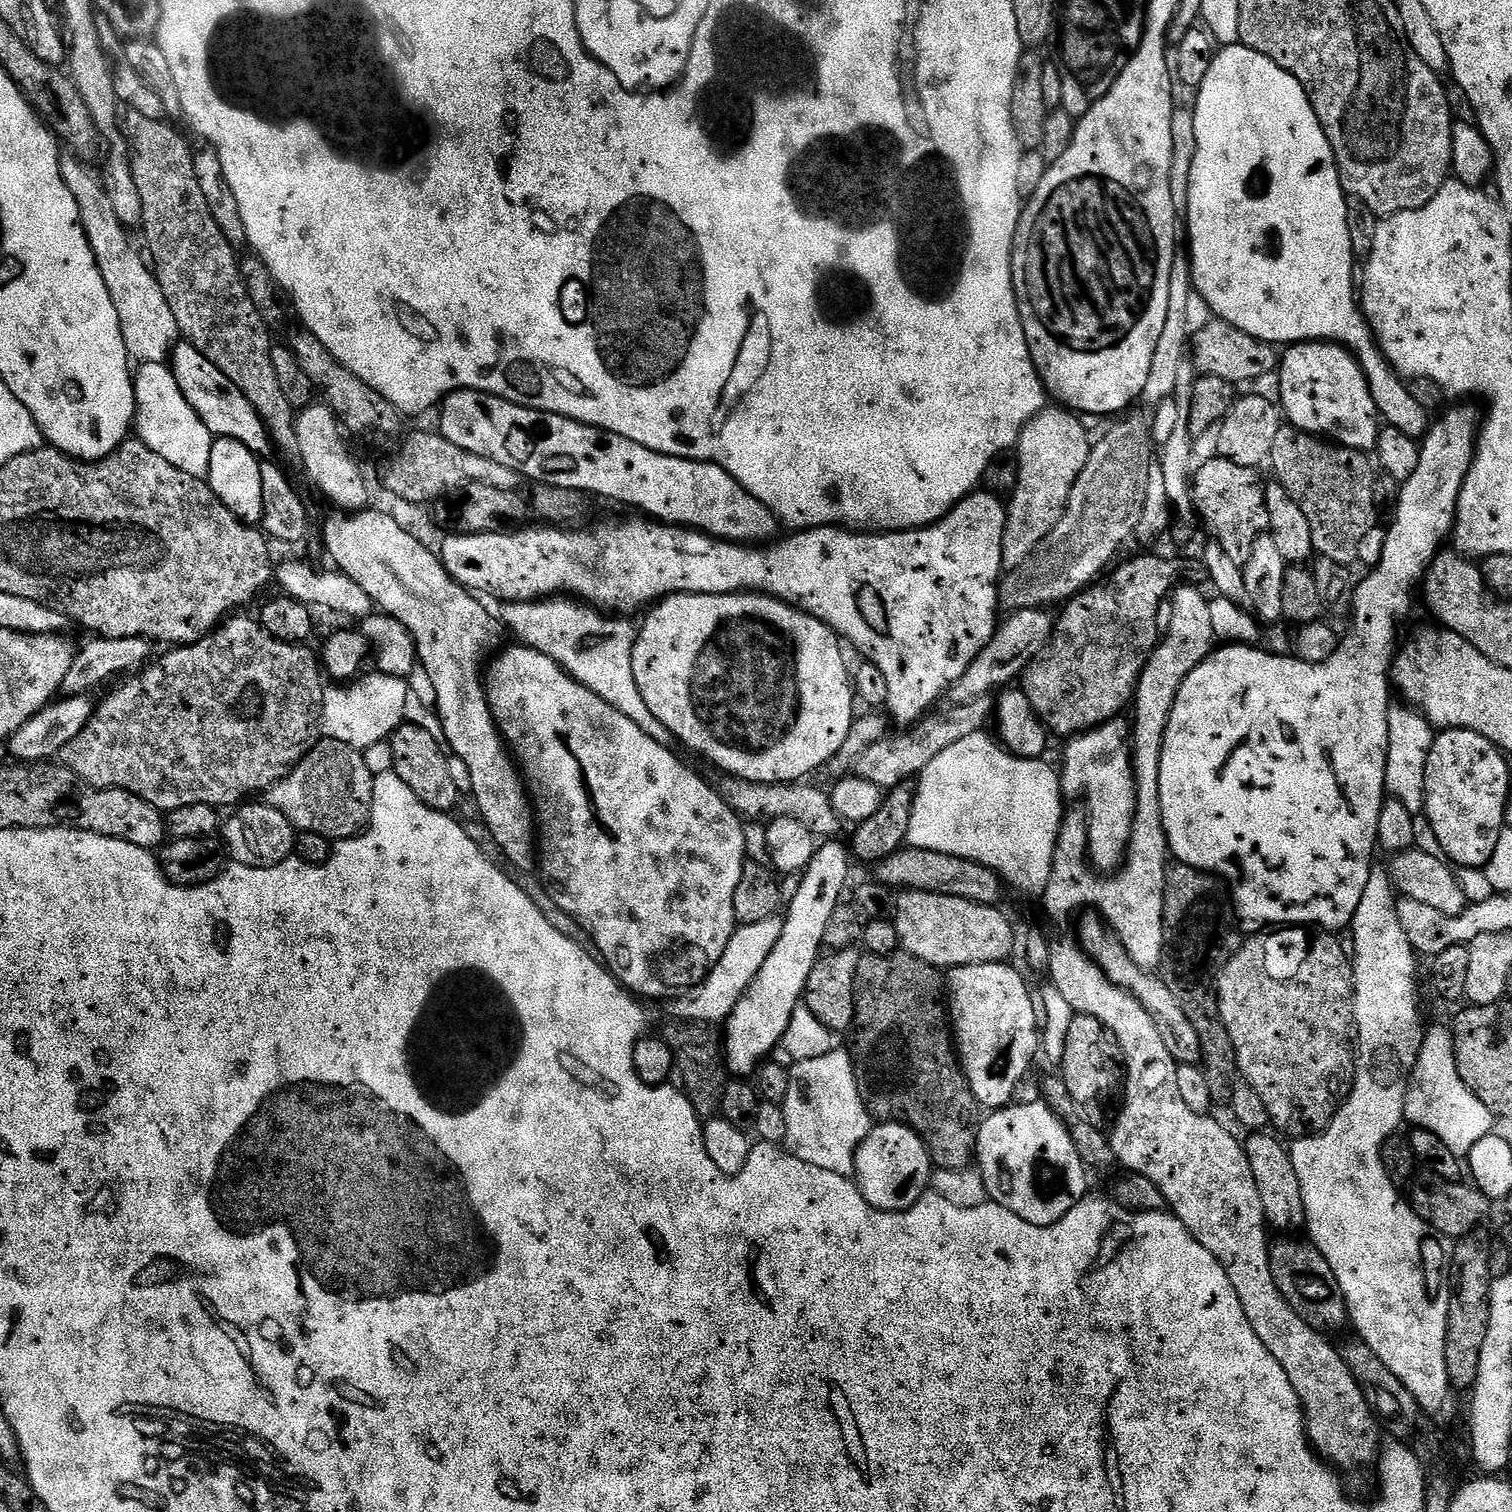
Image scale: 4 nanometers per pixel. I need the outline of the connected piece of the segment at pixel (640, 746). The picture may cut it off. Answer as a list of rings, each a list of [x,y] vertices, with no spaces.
[[[515,647],[506,649],[487,665],[488,705],[504,743],[522,773],[534,809],[534,823],[544,828],[544,869],[548,872],[548,880],[552,880],[556,902],[560,900],[560,904],[564,904],[566,914],[570,914],[570,918],[574,918],[586,930],[586,934],[592,936],[592,940],[600,940],[597,948],[604,948],[601,960],[612,960],[612,968],[616,968],[616,972],[620,972],[620,976],[624,976],[632,988],[652,992],[652,996],[664,1002],[668,996],[676,998],[692,988],[700,987],[718,958],[722,958],[722,950],[726,950],[738,927],[734,914],[734,890],[738,890],[742,870],[749,859],[744,837],[745,821],[737,816],[713,785],[711,788],[690,765],[683,764],[675,751],[660,746],[650,738],[650,734],[646,734],[646,730],[634,726],[626,714],[614,710],[614,706],[598,698],[598,694],[579,684],[559,664],[546,658],[546,654],[533,648]]]

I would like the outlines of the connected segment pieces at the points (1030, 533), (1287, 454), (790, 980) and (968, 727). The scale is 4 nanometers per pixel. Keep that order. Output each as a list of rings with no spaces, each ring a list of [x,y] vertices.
[[[1045,406],[1021,430],[1020,439],[1014,448],[1018,478],[1006,504],[1008,517],[1002,538],[1002,562],[1005,569],[1022,566],[1068,509],[1074,482],[1078,482],[1078,474],[1082,474],[1092,453],[1089,429],[1084,428],[1083,422],[1077,413],[1063,406]]]
[[[1282,426],[1278,430],[1278,438],[1274,438],[1270,465],[1272,464],[1273,470],[1276,471],[1275,479],[1290,494],[1292,501],[1302,506],[1302,514],[1306,514],[1306,522],[1310,522],[1310,538],[1316,547],[1317,557],[1325,556],[1330,558],[1330,562],[1355,565],[1362,538],[1366,538],[1366,534],[1370,534],[1370,530],[1377,527],[1374,486],[1378,472],[1373,461],[1368,459],[1369,457],[1363,452],[1313,436],[1311,432],[1303,432],[1291,426]]]
[[[824,842],[817,847],[814,858],[799,877],[800,885],[792,901],[789,904],[787,901],[782,938],[778,938],[770,958],[766,958],[762,970],[758,970],[754,982],[727,1018],[722,1032],[722,1048],[726,1060],[728,1056],[728,1068],[733,1077],[751,1077],[765,1063],[768,1057],[764,1056],[781,1047],[786,1026],[790,1026],[794,1010],[801,1007],[810,970],[814,970],[822,955],[826,926],[834,910],[841,907],[840,895],[848,884],[848,871],[853,864],[849,849],[836,843],[840,842]]]
[[[986,695],[974,702],[952,704],[945,712],[939,712],[925,716],[919,724],[905,731],[908,732],[905,736],[888,734],[883,740],[874,742],[870,750],[862,750],[854,765],[855,775],[861,776],[866,782],[874,782],[874,786],[885,790],[909,783],[913,778],[919,777],[920,772],[926,770],[926,766],[930,766],[930,762],[934,762],[938,754],[942,754],[942,750],[962,742],[962,738],[970,738],[970,734],[985,731],[984,723],[987,720],[989,723],[994,716],[994,700],[991,695]]]

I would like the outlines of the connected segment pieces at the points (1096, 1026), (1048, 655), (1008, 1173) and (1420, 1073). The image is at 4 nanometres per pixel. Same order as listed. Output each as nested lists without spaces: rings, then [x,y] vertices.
[[[1073,1015],[1070,1031],[1066,1034],[1066,1054],[1058,1066],[1058,1075],[1070,1090],[1070,1096],[1080,1109],[1081,1114],[1093,1122],[1100,1122],[1104,1116],[1104,1107],[1112,1095],[1122,1088],[1122,1068],[1118,1061],[1122,1053],[1110,1039],[1110,1033],[1098,1018]]]
[[[1136,556],[1133,560],[1128,560],[1116,573],[1112,576],[1109,584],[1097,583],[1095,586],[1089,587],[1087,590],[1080,592],[1063,605],[1064,613],[1055,617],[1052,636],[1048,644],[1041,650],[1040,655],[1036,659],[1029,662],[1024,670],[1022,677],[1022,690],[1026,694],[1026,698],[1030,698],[1030,706],[1034,706],[1036,716],[1041,724],[1053,737],[1064,736],[1063,738],[1071,738],[1079,736],[1081,732],[1088,732],[1092,728],[1100,728],[1104,724],[1109,724],[1111,720],[1117,719],[1121,715],[1120,712],[1124,707],[1133,703],[1136,689],[1140,682],[1140,675],[1144,673],[1144,667],[1148,665],[1148,660],[1152,656],[1158,641],[1162,636],[1162,612],[1160,616],[1160,607],[1165,607],[1166,601],[1169,599],[1170,593],[1173,591],[1176,580],[1176,564],[1172,560],[1163,560],[1160,556]]]
[[[1016,1102],[1007,1108],[985,1115],[976,1139],[975,1159],[978,1164],[980,1160],[978,1171],[984,1177],[989,1197],[1034,1226],[1045,1228],[1058,1223],[1063,1216],[1070,1214],[1070,1210],[1074,1210],[1079,1200],[1085,1199],[1087,1192],[1084,1191],[1088,1188],[1089,1173],[1071,1140],[1068,1125],[1044,1102],[1039,1104]]]
[[[1447,1025],[1427,1029],[1421,1039],[1419,1056],[1404,1101],[1404,1114],[1413,1127],[1436,1134],[1461,1158],[1466,1158],[1477,1142],[1493,1133],[1496,1117],[1458,1074],[1453,1034]]]

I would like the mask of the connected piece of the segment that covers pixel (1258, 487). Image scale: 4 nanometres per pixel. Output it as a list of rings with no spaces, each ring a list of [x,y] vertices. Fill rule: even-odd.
[[[1215,456],[1206,466],[1195,469],[1192,482],[1192,503],[1194,511],[1204,524],[1208,527],[1208,532],[1213,541],[1234,558],[1234,562],[1240,565],[1250,562],[1250,552],[1259,536],[1268,532],[1268,510],[1266,508],[1266,494],[1264,493],[1265,481],[1260,481],[1261,473],[1254,468],[1238,466],[1238,462],[1230,462],[1221,456]]]

